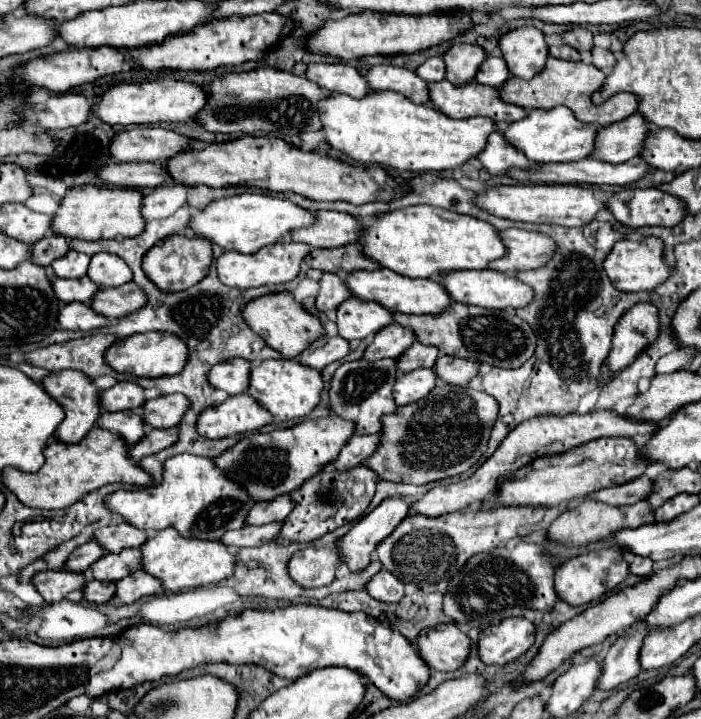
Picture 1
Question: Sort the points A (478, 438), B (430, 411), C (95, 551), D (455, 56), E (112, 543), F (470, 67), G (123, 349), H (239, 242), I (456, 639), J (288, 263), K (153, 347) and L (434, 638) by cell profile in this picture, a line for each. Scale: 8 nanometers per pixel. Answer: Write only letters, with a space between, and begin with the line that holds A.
A B
C
D F
E
G K
H
I L
J

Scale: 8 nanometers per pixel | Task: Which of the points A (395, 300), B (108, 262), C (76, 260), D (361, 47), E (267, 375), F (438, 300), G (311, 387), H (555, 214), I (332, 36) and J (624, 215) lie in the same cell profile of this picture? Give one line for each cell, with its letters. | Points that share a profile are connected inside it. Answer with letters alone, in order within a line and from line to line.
A F
B
C
D I
E G
H
J

